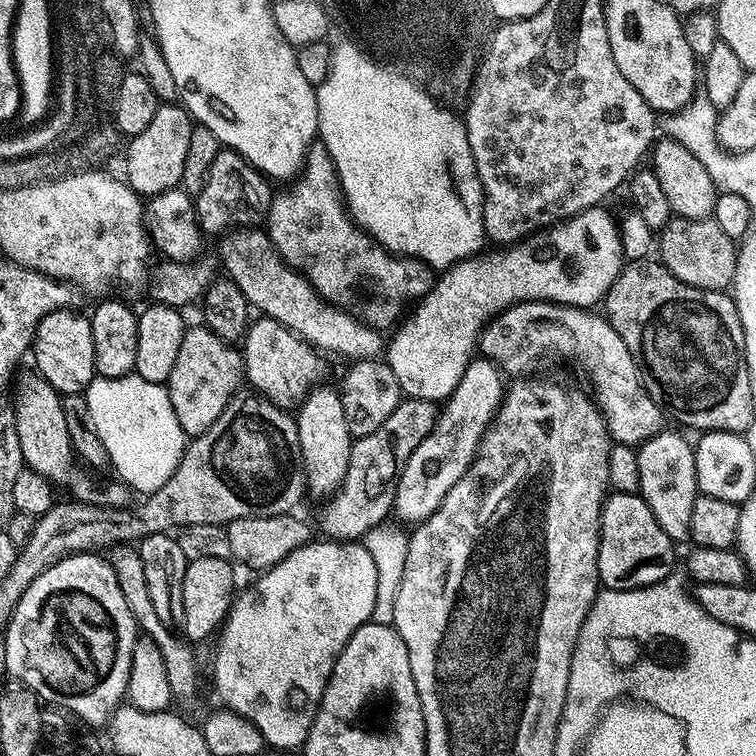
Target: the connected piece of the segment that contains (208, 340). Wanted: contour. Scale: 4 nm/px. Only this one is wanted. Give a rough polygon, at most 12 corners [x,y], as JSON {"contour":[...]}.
{"contour":[[185,331],[166,385],[185,437],[202,435],[246,380],[244,357]]}

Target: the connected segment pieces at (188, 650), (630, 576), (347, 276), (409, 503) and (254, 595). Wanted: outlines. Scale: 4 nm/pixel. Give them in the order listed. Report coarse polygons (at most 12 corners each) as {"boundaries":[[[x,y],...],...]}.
{"boundaries":[[[139,551],[107,553],[137,629],[162,650],[177,701],[190,699],[193,645],[162,626]],[[634,492],[600,515],[598,574],[634,590],[673,575],[674,542]],[[323,144],[273,195],[266,231],[321,299],[391,329],[424,261],[348,215]],[[473,359],[396,480],[395,515],[430,518],[462,478],[506,384]],[[360,542],[303,544],[235,597],[212,676],[303,749],[371,621]]]}

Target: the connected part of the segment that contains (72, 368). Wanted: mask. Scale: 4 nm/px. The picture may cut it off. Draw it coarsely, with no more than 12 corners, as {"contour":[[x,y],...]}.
{"contour":[[59,308],[32,340],[35,371],[61,394],[96,376],[92,322]]}

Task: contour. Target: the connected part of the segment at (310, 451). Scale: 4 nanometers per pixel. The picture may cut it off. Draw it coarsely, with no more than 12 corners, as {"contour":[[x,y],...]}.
{"contour":[[335,387],[294,416],[309,497],[339,491],[354,438]]}

